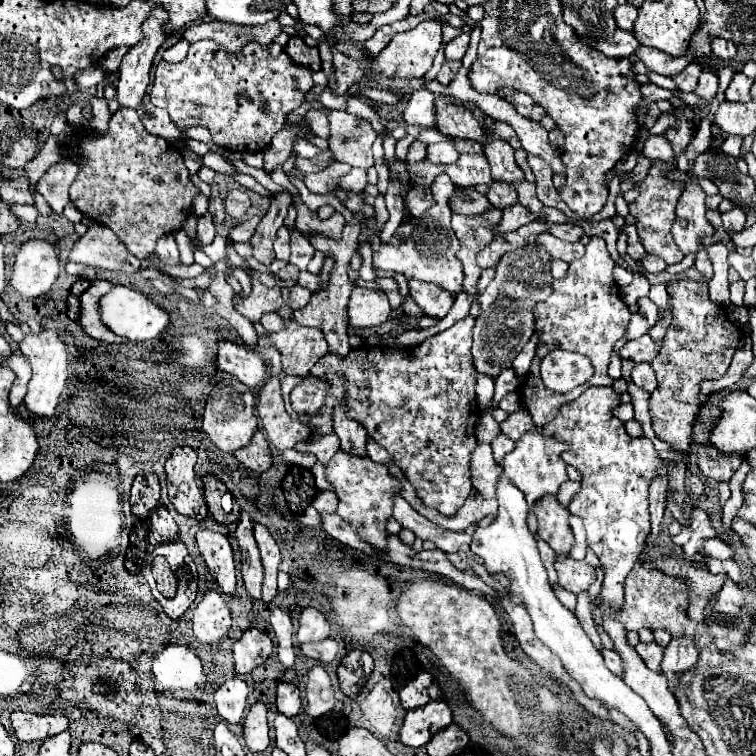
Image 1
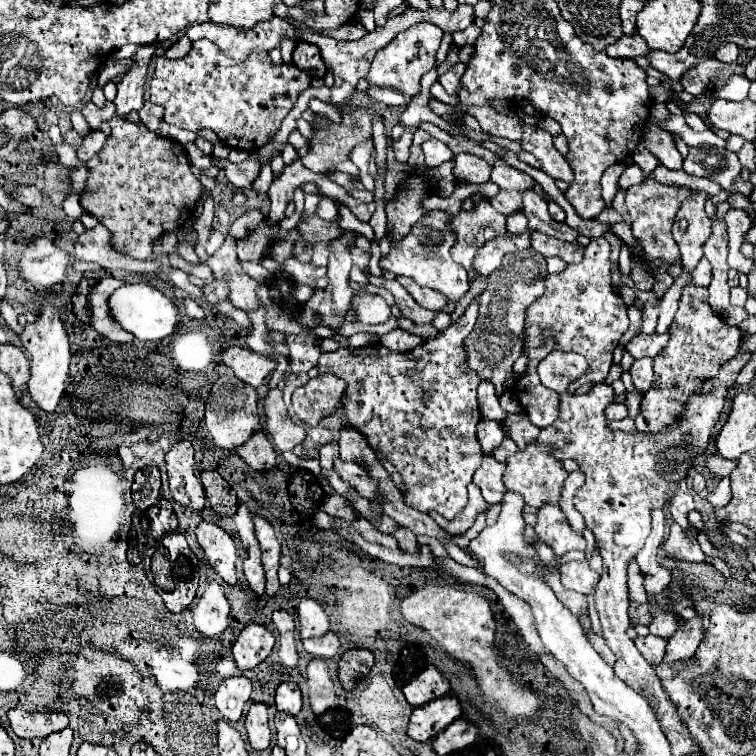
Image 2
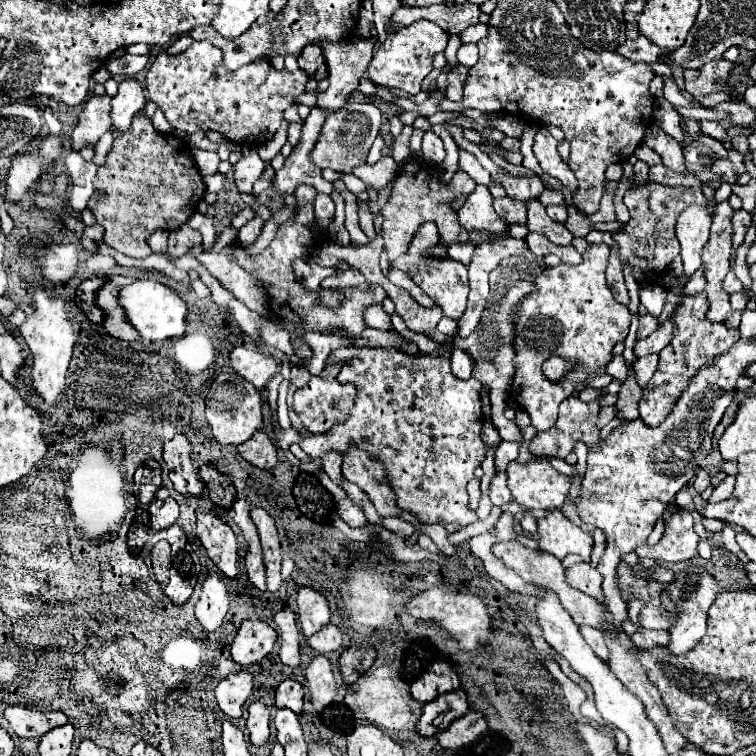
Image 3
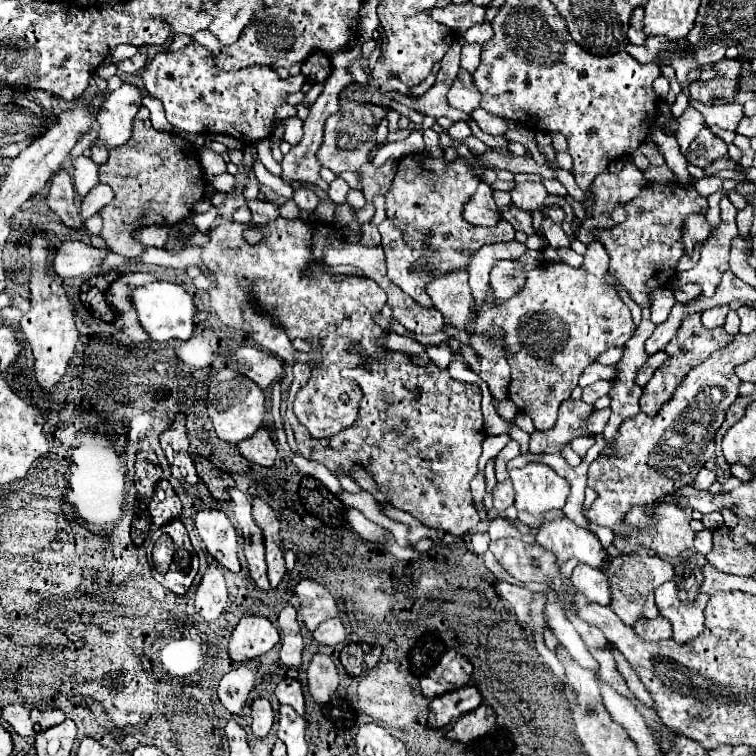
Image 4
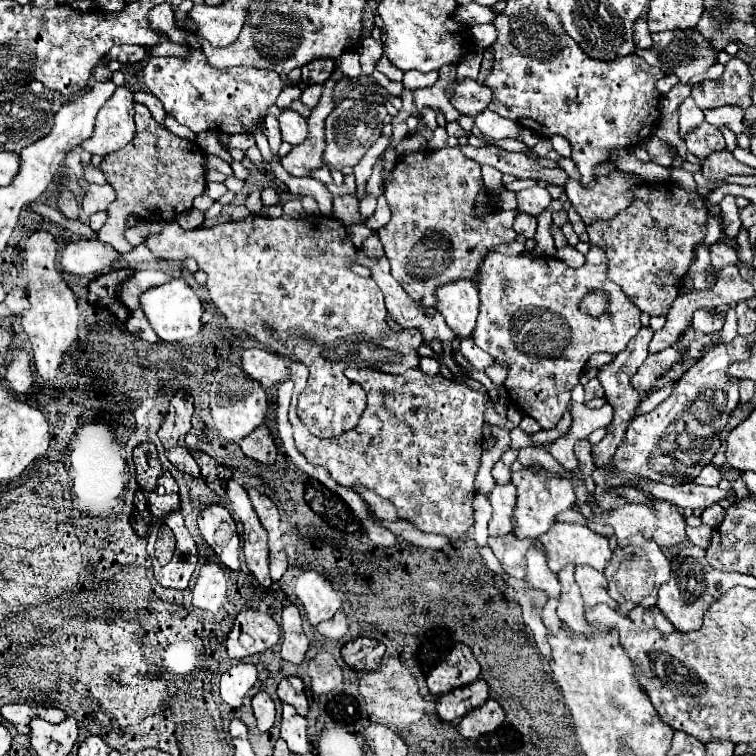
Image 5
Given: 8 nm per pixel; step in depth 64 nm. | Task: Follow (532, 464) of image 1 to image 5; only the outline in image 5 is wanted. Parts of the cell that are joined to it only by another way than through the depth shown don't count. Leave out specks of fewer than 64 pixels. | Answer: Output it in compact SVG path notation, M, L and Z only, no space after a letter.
M522 468L518 472L512 472L512 484L518 490L516 512L514 512L514 516L516 516L514 534L518 538L538 538L552 526L552 522L556 522L556 514L562 510L568 510L576 500L576 492L570 484L570 480L562 478L560 474L548 472L548 470L532 472L530 468Z

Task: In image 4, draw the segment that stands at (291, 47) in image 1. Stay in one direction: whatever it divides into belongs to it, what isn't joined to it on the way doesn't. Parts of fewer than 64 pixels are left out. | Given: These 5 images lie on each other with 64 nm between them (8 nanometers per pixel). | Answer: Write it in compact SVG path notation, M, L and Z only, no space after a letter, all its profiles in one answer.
M312 52L310 58L302 64L302 72L306 74L306 78L308 78L310 82L314 82L314 80L324 82L324 80L328 78L328 72L330 72L330 70L332 70L332 68L330 68L324 52Z

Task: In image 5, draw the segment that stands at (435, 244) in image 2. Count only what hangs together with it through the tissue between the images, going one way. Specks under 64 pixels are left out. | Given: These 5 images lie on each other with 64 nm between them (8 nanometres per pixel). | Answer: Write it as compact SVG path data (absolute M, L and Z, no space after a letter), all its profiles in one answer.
M454 280L436 288L436 308L444 314L446 324L458 338L472 336L478 318L478 290L470 280Z

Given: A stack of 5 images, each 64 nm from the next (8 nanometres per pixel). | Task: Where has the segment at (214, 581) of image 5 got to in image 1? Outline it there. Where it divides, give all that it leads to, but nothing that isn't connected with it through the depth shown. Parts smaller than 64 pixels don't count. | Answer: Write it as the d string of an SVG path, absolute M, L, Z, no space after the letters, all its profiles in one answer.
M214 590L206 592L192 616L194 636L198 638L198 642L206 644L206 640L224 638L230 628L232 628L232 618L222 594Z

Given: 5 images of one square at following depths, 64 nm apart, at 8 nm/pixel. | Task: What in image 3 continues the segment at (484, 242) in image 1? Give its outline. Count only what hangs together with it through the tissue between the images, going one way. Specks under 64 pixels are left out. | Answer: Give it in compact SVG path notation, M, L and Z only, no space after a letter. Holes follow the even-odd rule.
M478 186L466 200L466 204L458 210L458 222L464 230L474 232L490 232L490 234L500 234L508 230L508 224L504 218L494 212L492 208L492 194L486 186ZM458 242L458 244L452 244L452 246L448 246L448 254L450 254L450 258L454 258L456 262L462 262L464 266L470 262L470 258L472 258L472 252L474 252L474 244L472 242Z

